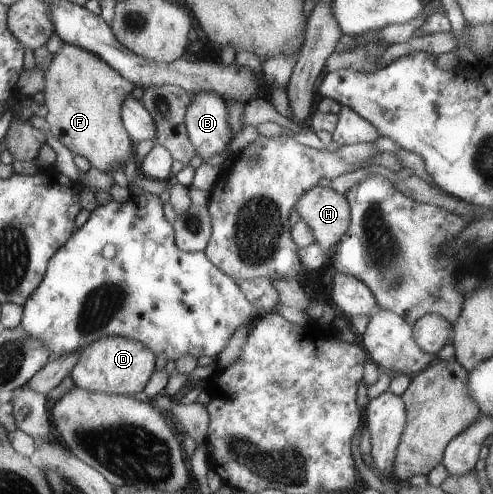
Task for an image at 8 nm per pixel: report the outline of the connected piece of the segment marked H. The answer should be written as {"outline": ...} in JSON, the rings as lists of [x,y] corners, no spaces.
{"outline":[[[316,185],[307,190],[295,209],[312,230],[315,242],[325,251],[339,243],[351,221],[346,197],[330,187]]]}

